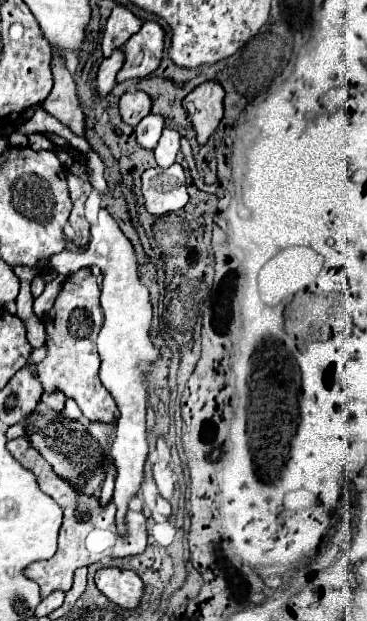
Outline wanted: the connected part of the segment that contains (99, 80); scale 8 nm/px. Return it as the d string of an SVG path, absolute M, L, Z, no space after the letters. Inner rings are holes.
M116 49L108 59L104 59L98 67L98 75L96 75L96 93L98 95L108 95L112 91L112 87L116 85L116 73L120 71L124 63L124 53L120 49Z

